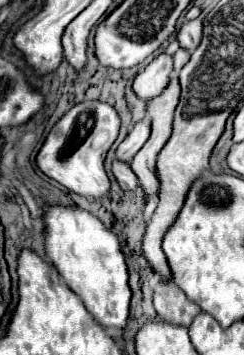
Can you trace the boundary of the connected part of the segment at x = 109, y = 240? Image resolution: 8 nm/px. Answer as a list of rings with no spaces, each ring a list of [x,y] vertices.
[[[45,206],[45,252],[63,276],[65,284],[83,300],[95,320],[107,328],[125,328],[129,318],[131,290],[127,284],[127,266],[119,240],[91,212],[73,206]]]

